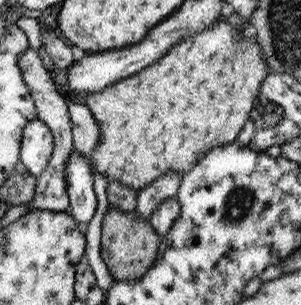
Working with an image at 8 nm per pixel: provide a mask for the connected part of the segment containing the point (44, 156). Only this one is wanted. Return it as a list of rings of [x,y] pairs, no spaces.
[[[35,119],[26,125],[22,142],[22,163],[36,179],[48,167],[53,154],[53,135],[49,127]]]

